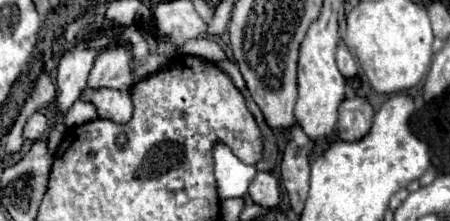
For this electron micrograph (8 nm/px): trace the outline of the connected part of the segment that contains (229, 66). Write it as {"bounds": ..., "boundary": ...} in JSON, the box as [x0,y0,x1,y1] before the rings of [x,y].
{"bounds":[218,59,246,91],"boundary":[[[224,59],[224,61],[220,61],[218,63],[218,67],[232,79],[232,83],[240,89],[240,91],[244,91],[246,89],[246,83],[244,83],[244,79],[242,79],[242,73],[240,73],[240,69],[236,67],[236,63],[234,61],[230,61],[230,59]]]}

